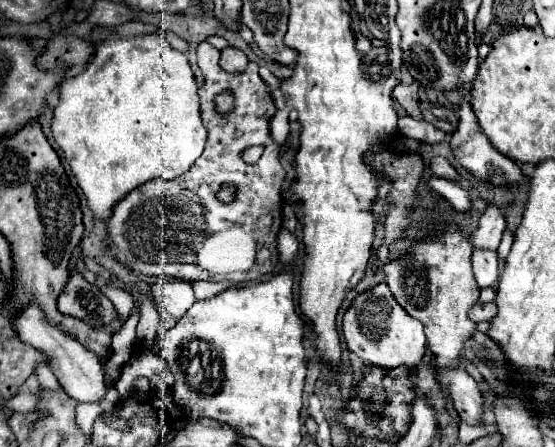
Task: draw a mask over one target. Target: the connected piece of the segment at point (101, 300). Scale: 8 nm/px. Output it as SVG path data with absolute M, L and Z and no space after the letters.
M71 271L69 283L59 295L57 307L63 315L77 317L91 327L103 327L105 323L119 317L113 303L95 285L87 283L77 271Z

